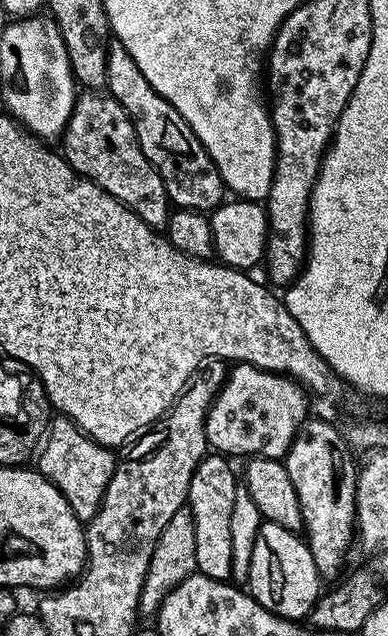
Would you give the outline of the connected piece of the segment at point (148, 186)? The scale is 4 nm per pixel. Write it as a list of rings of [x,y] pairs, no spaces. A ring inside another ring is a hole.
[[[87,90],[76,97],[74,112],[61,137],[61,143],[64,148],[62,148],[64,159],[74,169],[76,175],[102,186],[111,197],[117,198],[127,208],[132,209],[143,222],[152,228],[157,230],[166,227],[171,213],[171,203],[164,182],[161,181],[161,176],[157,174],[144,151],[141,150],[131,117],[109,94]]]

